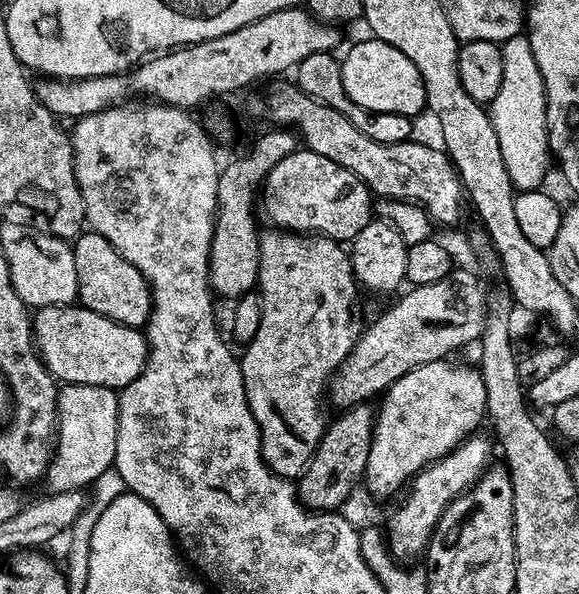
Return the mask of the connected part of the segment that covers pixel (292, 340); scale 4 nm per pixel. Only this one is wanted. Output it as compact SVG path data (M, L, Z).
M270 228L274 230L265 230L263 229L258 235L258 285L257 289L260 291L260 317L258 320L258 327L256 328L256 336L252 336L252 340L248 343L245 343L244 349L246 351L241 351L240 361L242 364L242 375L244 376L244 388L246 389L246 395L248 396L248 404L252 408L252 416L256 421L258 421L258 427L260 428L260 440L262 441L262 458L266 461L266 467L272 473L279 474L282 478L289 478L291 480L297 480L302 477L303 472L306 470L306 465L310 463L310 457L314 455L314 449L320 444L322 439L322 433L326 431L328 425L328 417L322 411L322 398L324 402L324 395L328 390L328 383L331 378L334 377L339 366L342 365L343 360L350 355L352 348L355 344L358 343L358 338L362 335L364 329L364 321L358 315L358 290L360 291L359 283L356 281L354 276L354 265L350 263L350 254L348 253L347 247L341 242L336 242L332 238L327 238L325 236L311 236L306 232L291 232L286 228Z

